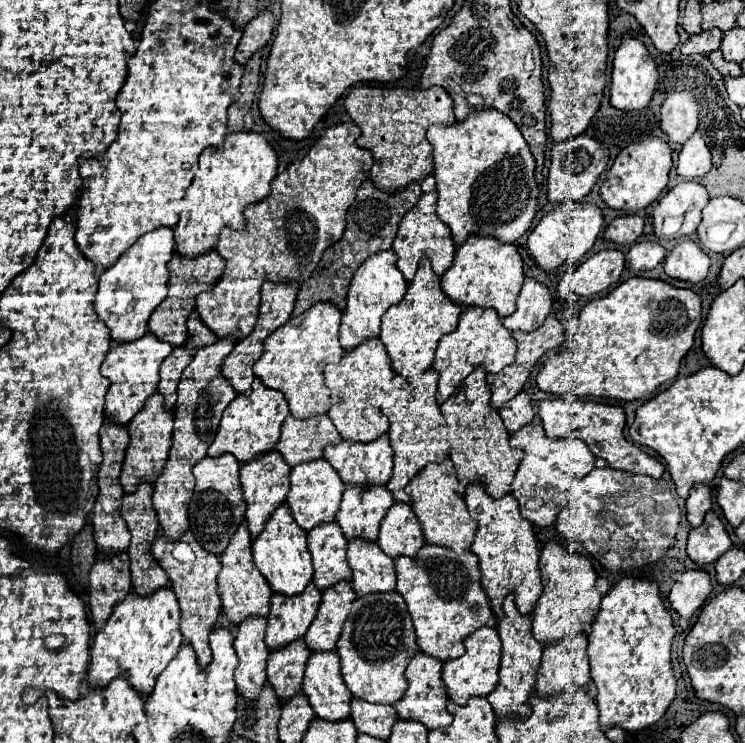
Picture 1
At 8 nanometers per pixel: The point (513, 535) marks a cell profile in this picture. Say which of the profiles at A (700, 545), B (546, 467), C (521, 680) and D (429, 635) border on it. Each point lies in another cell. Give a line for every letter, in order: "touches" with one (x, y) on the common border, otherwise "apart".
A: apart
B: touches (519, 510)
C: touches (514, 603)
D: touches (481, 582)

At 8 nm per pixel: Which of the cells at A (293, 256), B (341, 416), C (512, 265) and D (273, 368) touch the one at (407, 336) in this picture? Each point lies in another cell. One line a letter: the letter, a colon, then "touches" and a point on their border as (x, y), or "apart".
A: apart
B: touches (387, 353)
C: touches (447, 294)
D: apart

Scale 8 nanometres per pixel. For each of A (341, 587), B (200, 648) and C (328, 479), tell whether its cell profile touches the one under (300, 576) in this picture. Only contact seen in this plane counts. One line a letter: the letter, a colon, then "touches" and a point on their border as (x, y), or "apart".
A: apart
B: apart
C: touches (294, 517)

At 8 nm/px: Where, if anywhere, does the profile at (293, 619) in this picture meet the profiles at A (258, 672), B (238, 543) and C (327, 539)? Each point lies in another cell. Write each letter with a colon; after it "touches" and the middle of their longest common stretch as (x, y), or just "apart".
A: touches (265, 633)
B: touches (269, 603)
C: touches (316, 585)

